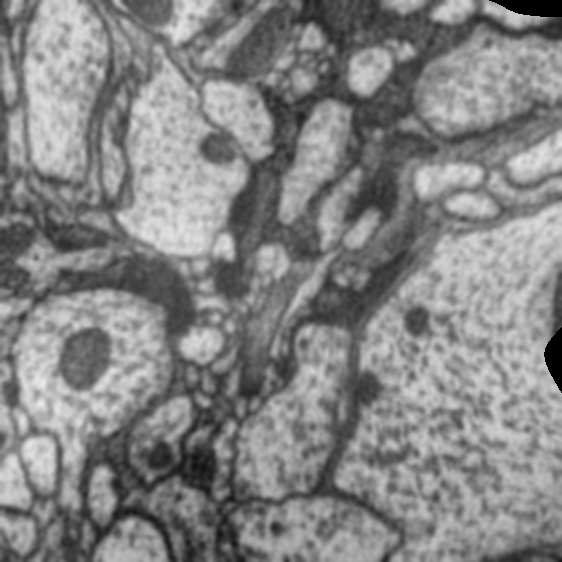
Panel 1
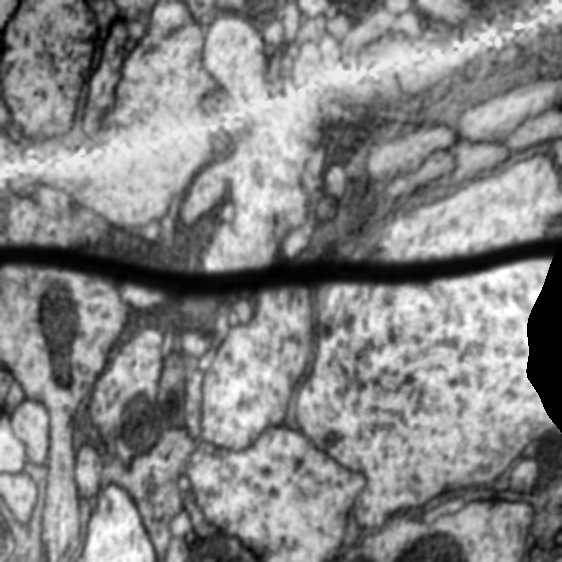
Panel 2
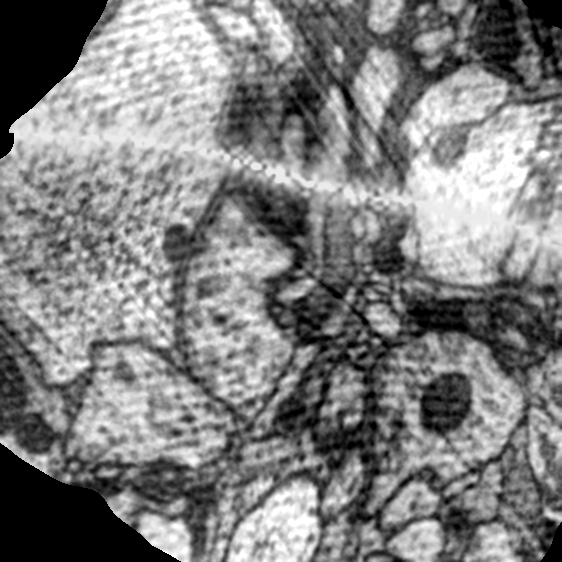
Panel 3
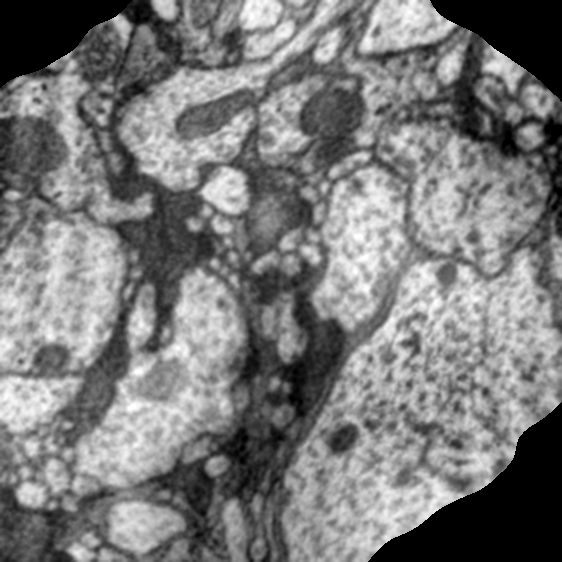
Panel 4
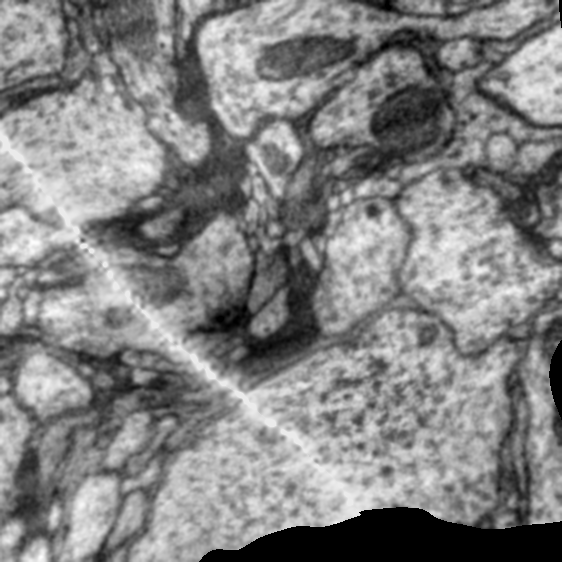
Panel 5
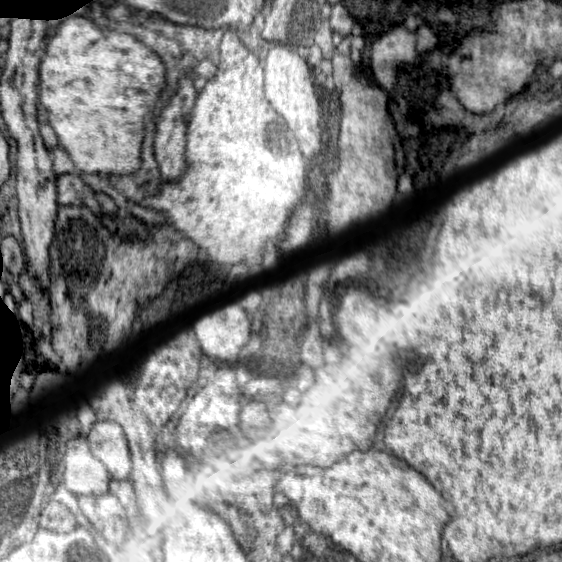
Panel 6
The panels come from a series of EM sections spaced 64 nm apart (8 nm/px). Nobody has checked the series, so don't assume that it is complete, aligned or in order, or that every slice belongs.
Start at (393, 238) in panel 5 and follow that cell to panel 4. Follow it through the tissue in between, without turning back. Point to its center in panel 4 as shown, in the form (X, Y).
(365, 240)

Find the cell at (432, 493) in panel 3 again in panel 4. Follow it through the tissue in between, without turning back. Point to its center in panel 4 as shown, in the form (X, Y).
(263, 44)

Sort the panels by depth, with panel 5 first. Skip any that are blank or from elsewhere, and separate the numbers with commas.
5, 4, 2, 6, 1, 3

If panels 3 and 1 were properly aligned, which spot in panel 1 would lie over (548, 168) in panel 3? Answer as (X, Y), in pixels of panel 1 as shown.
(122, 95)

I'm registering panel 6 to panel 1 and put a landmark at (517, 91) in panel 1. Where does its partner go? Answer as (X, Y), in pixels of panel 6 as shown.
(540, 58)

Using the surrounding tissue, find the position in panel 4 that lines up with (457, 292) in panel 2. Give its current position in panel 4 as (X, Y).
(412, 443)

